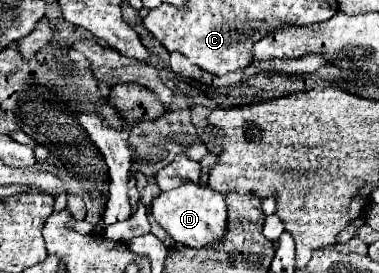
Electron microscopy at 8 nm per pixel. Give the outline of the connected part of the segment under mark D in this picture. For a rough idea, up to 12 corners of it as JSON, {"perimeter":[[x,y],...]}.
{"perimeter":[[196,183],[160,191],[150,213],[186,247],[226,229],[224,195]]}

